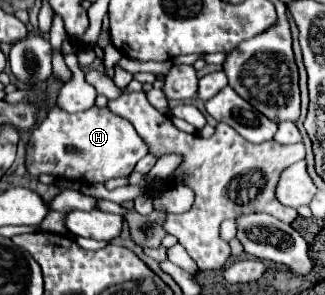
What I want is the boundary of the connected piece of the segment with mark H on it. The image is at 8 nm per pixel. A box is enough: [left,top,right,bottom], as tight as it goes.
[27,106,149,184]

